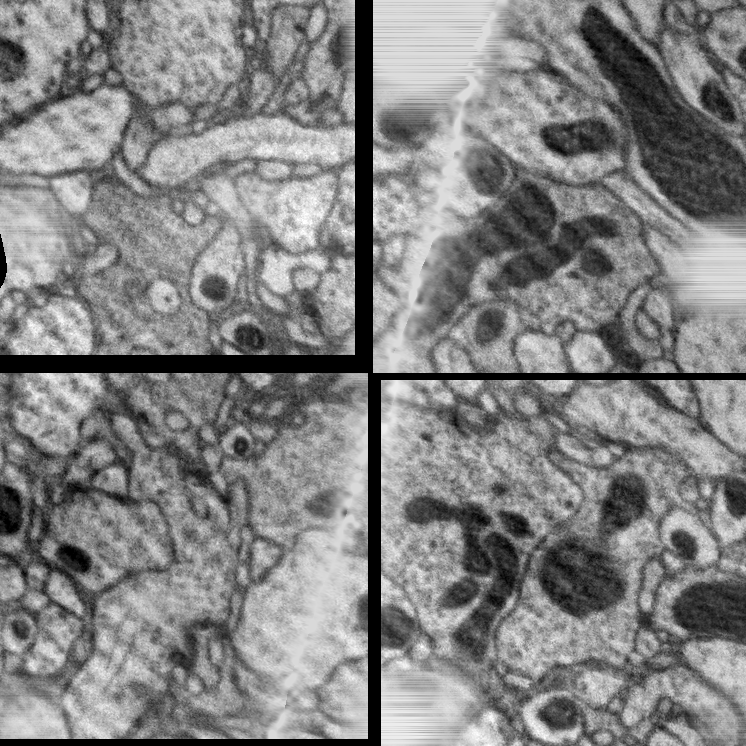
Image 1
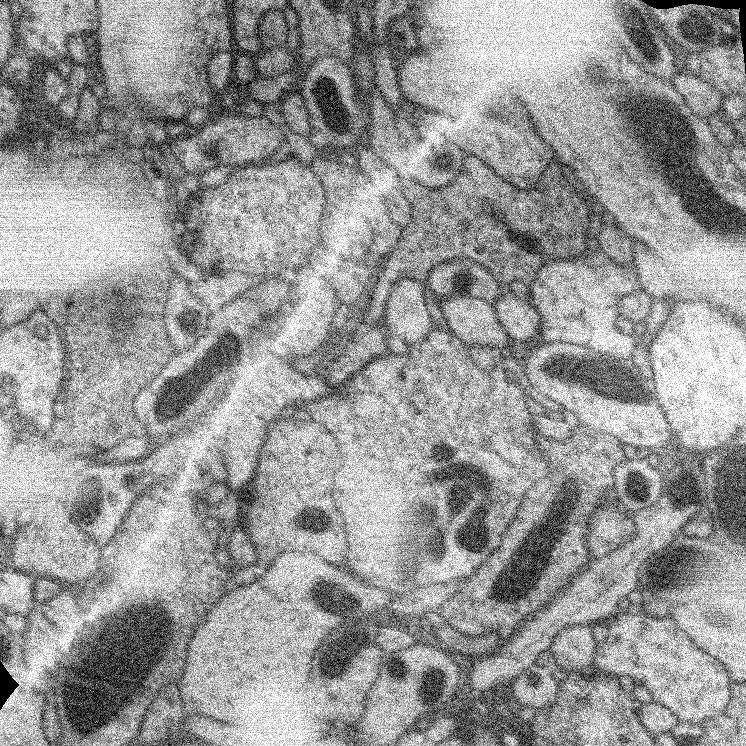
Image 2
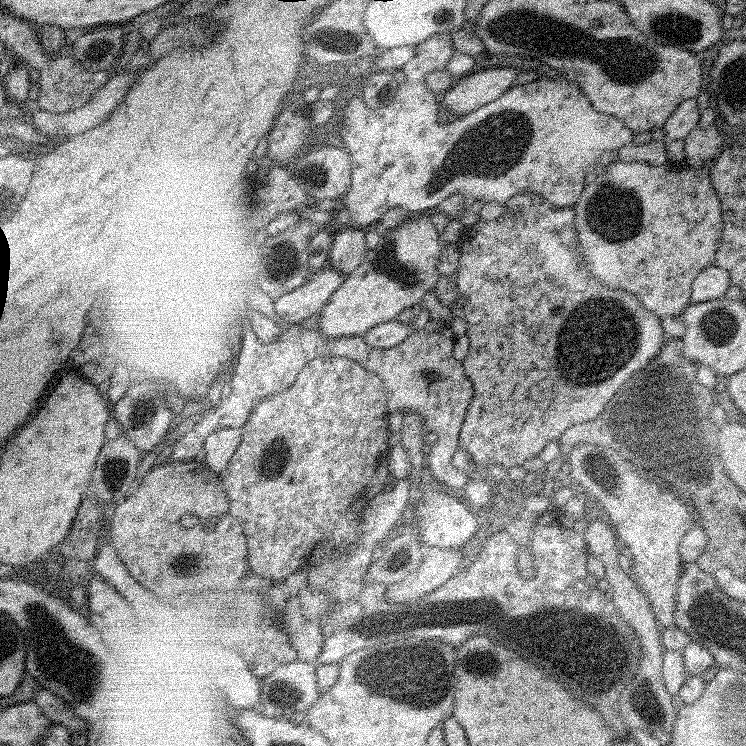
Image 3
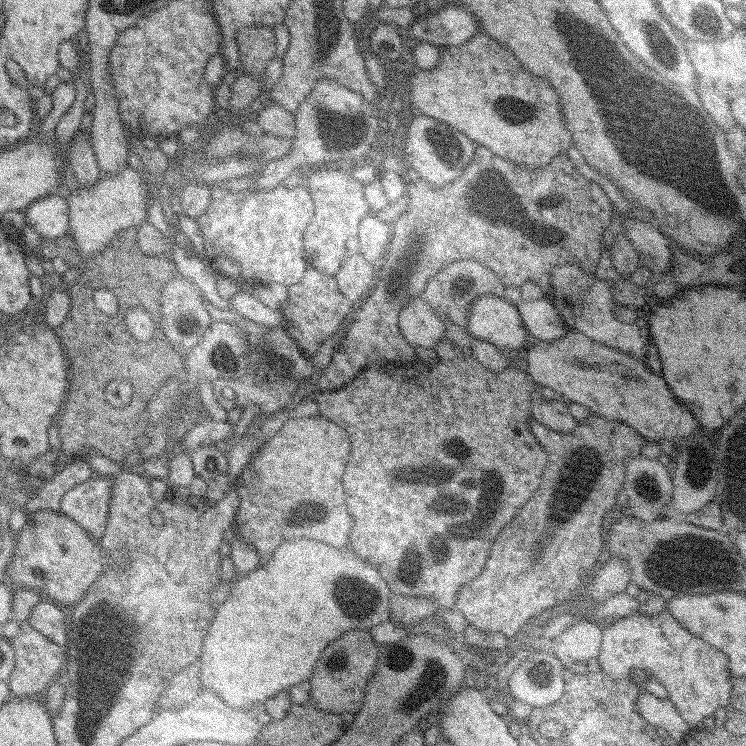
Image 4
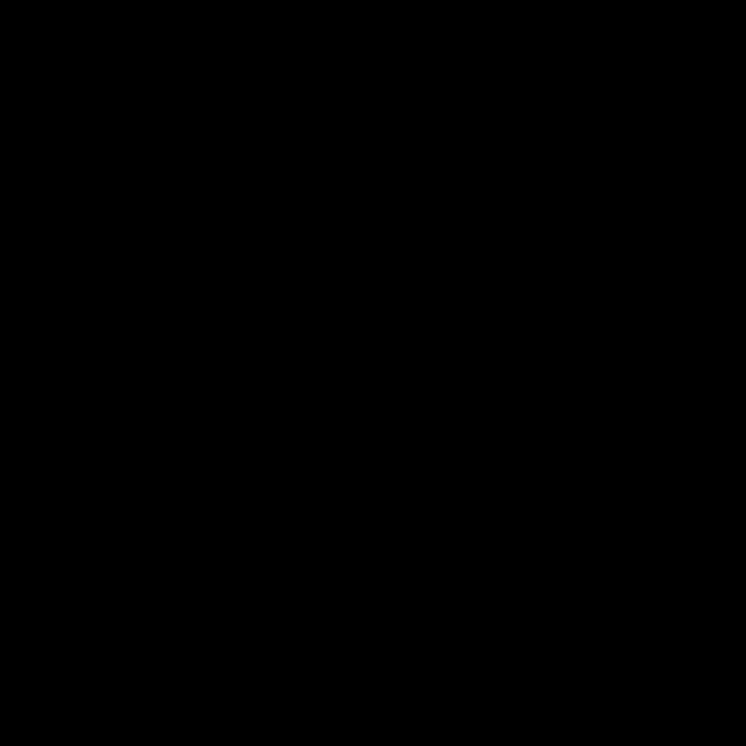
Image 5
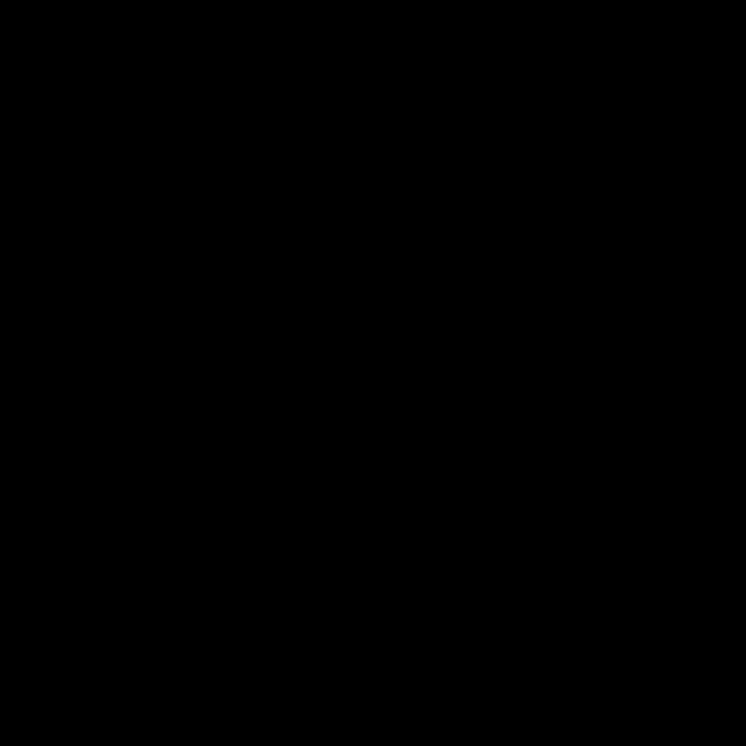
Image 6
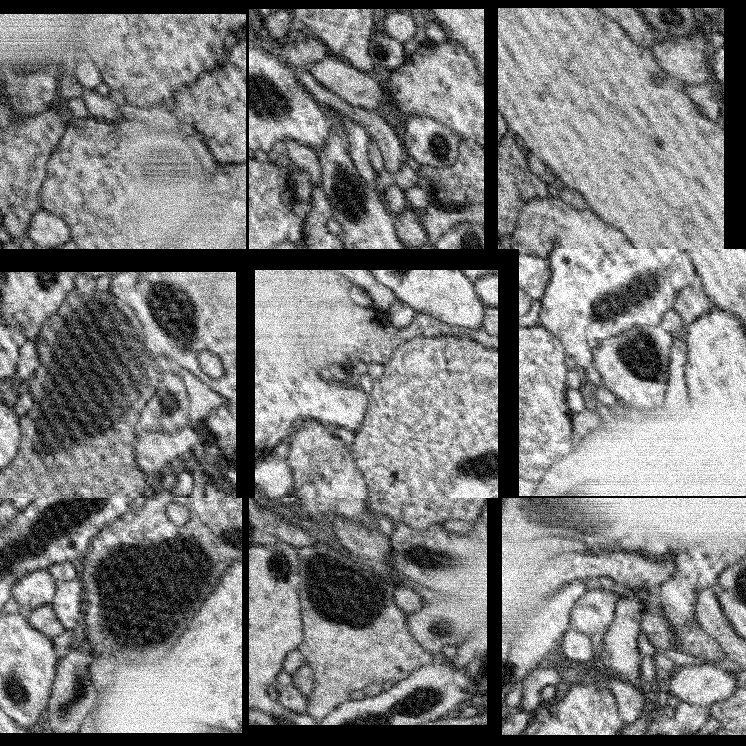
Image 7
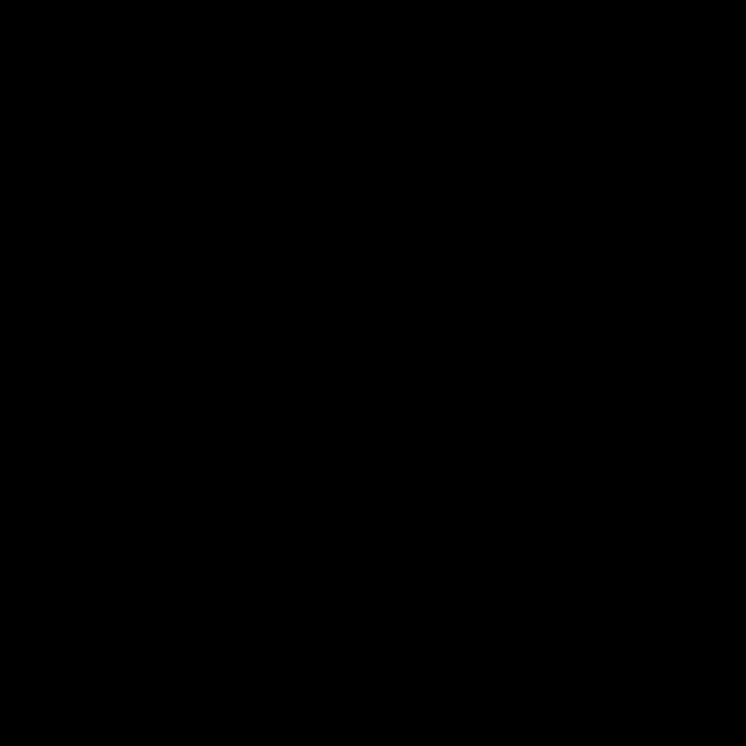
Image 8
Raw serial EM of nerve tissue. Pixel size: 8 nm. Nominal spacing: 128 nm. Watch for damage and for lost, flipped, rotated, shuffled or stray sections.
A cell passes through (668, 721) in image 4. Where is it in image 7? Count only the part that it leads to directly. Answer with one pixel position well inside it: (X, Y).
(697, 686)

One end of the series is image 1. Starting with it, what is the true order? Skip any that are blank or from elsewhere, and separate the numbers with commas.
1, 4, 2, 7, 3

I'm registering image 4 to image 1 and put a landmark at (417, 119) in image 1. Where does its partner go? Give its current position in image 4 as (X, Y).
(366, 122)

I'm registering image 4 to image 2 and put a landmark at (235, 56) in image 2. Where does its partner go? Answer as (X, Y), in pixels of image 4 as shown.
(227, 66)

